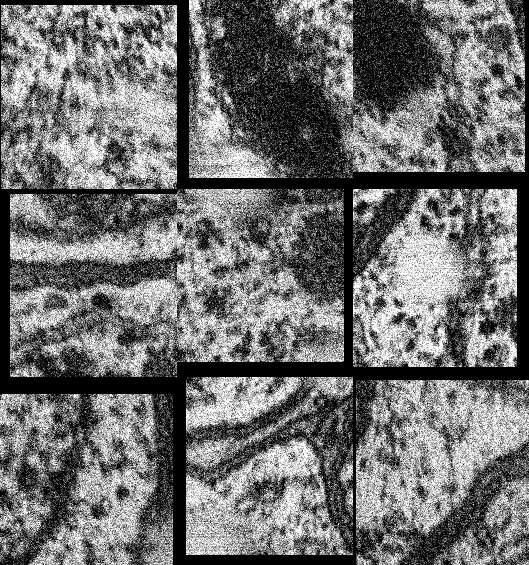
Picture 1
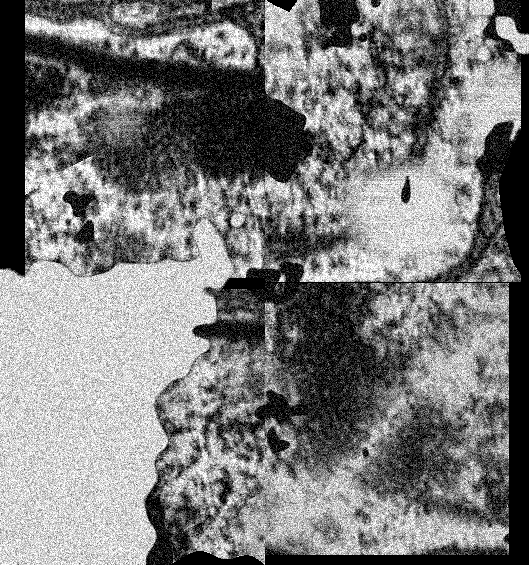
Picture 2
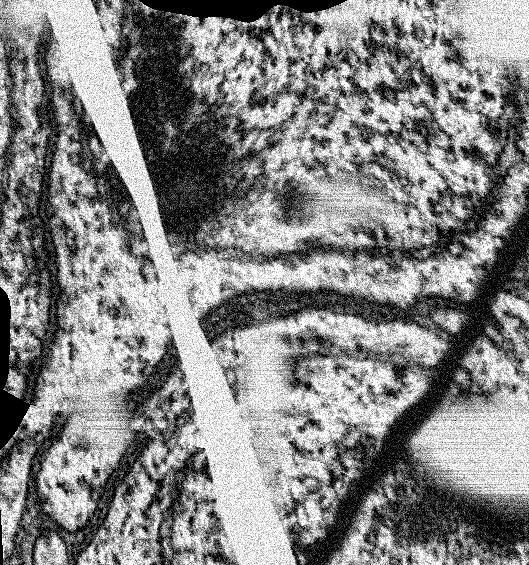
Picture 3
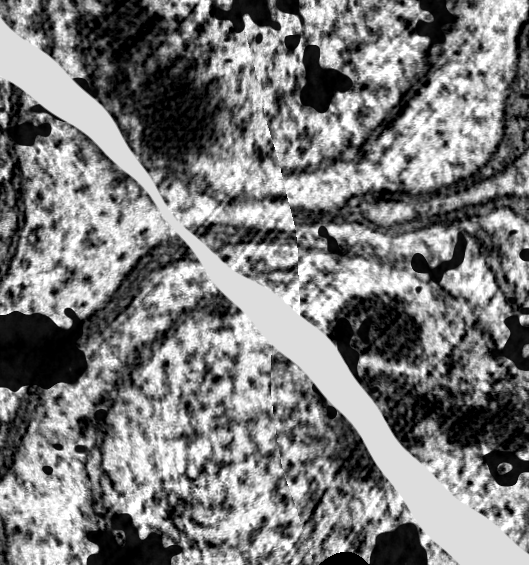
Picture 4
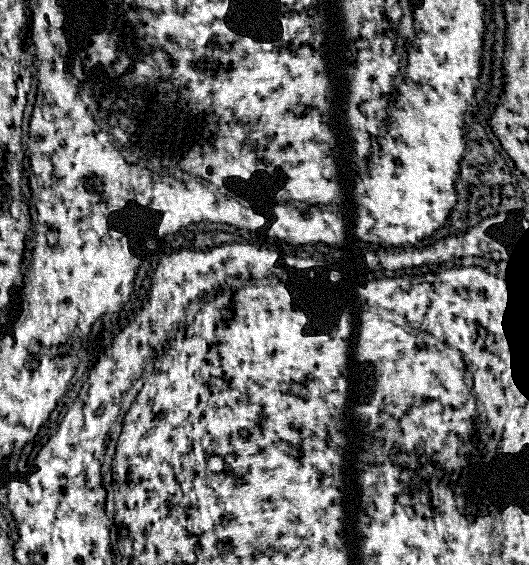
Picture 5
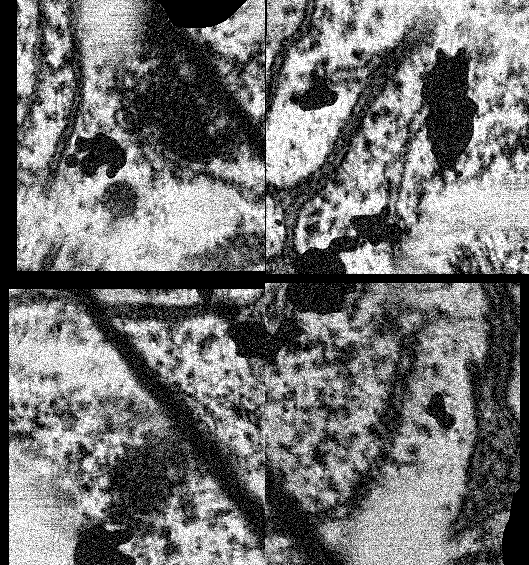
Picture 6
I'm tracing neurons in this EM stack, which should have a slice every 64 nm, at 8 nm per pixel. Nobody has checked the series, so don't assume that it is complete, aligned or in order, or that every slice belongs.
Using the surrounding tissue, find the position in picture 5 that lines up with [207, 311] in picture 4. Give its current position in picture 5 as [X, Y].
[221, 307]

